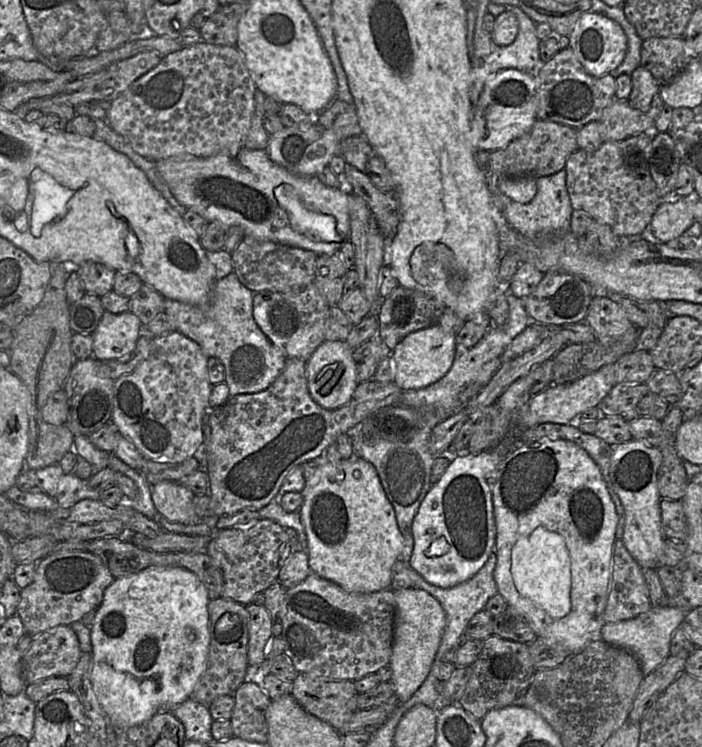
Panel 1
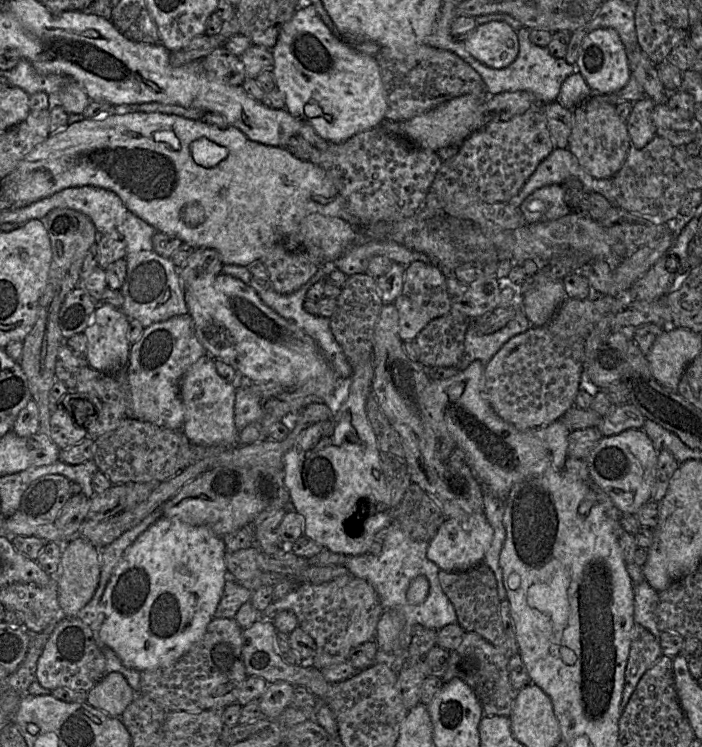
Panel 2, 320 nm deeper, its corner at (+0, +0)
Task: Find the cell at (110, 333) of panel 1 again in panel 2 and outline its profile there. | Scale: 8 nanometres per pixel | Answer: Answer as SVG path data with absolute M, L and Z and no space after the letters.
M110 305L96 306L90 323L83 331L86 338L84 357L90 367L106 374L115 374L127 367L131 346L128 341L129 320L121 310Z

